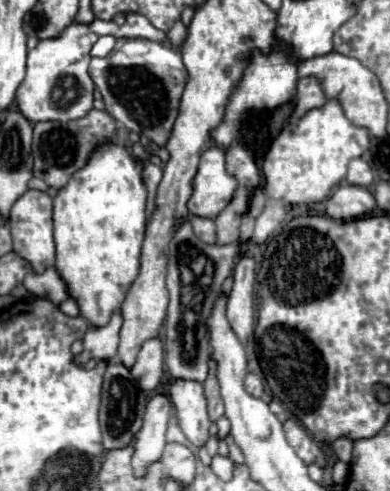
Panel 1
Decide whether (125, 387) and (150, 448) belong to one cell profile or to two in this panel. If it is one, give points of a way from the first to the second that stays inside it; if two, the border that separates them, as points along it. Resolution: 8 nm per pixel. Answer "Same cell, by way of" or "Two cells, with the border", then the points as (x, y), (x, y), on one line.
Two cells, with the border (134, 443), (134, 440), (137, 434), (139, 433), (141, 426), (143, 425), (143, 416), (145, 413), (146, 405), (148, 404), (148, 399)

